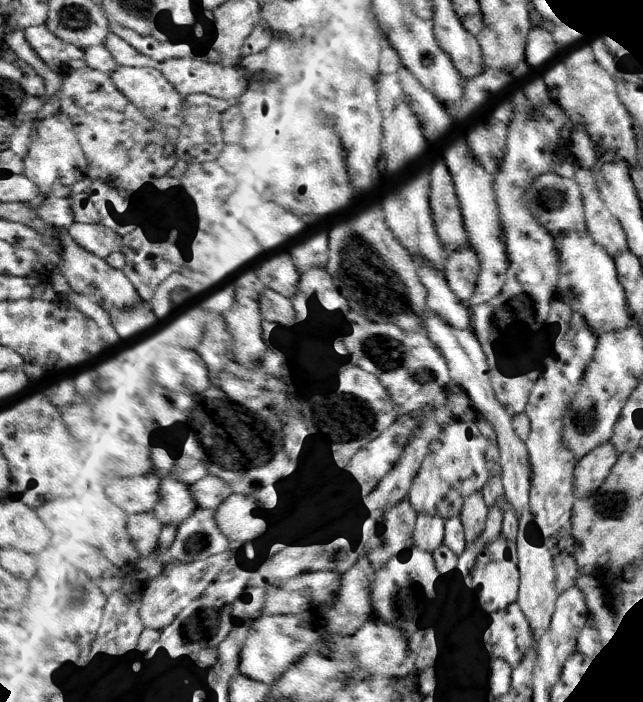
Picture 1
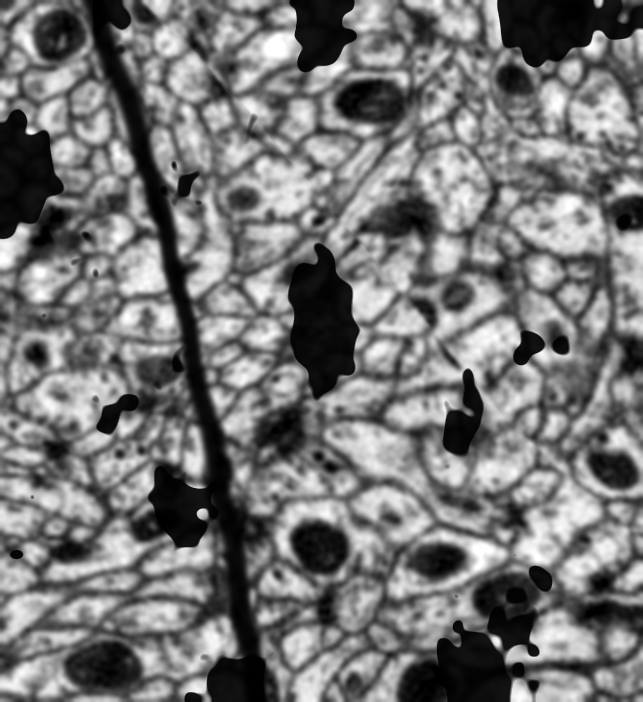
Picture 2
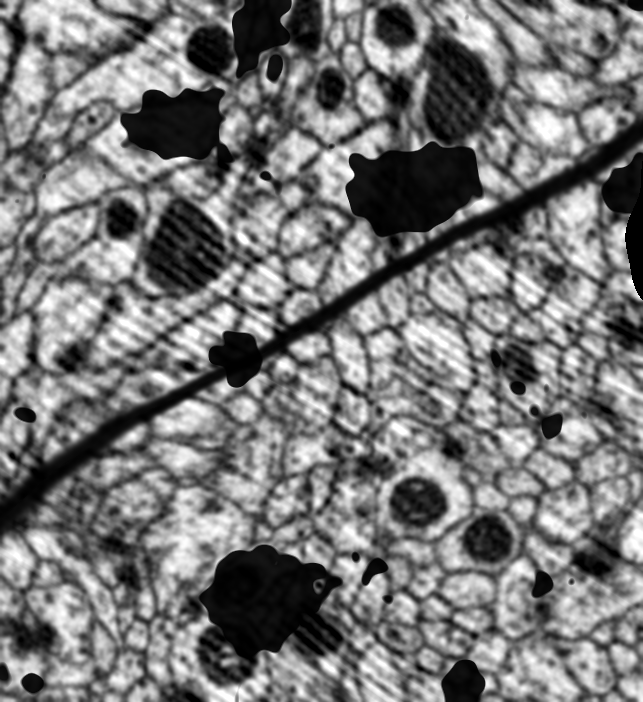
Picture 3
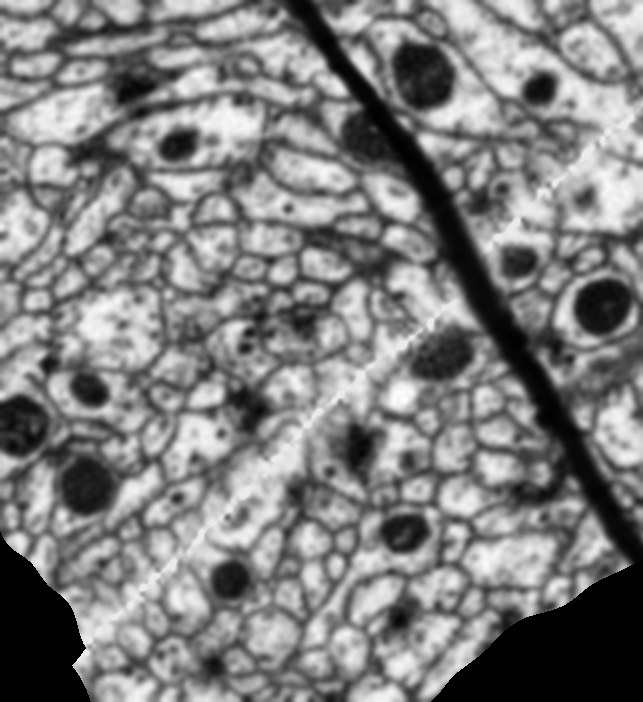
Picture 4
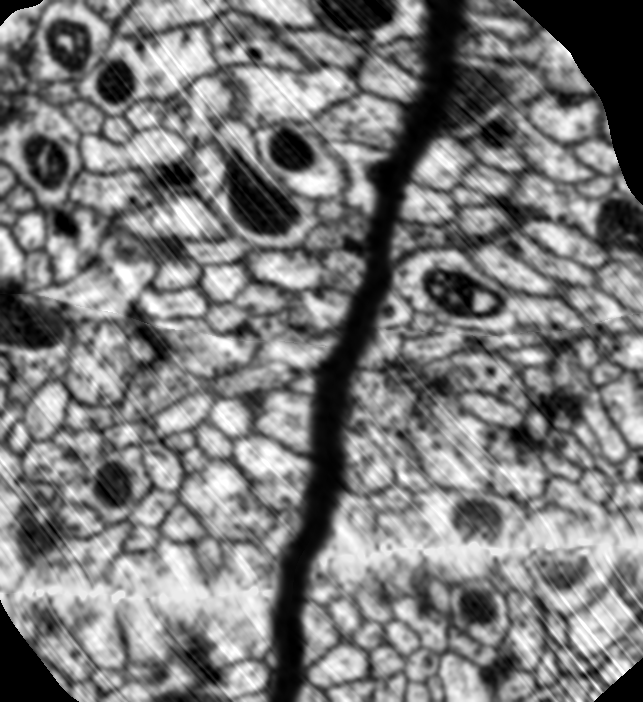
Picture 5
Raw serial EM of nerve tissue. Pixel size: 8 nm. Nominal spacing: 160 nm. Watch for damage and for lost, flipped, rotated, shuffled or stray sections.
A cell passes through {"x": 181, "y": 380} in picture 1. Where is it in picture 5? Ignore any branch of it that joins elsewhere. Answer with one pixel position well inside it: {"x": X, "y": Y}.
{"x": 232, "y": 417}

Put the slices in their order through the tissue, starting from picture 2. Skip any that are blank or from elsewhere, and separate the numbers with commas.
2, 5, 3, 4, 1

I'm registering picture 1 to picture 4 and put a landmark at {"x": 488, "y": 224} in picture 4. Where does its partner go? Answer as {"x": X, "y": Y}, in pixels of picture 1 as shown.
{"x": 435, "y": 437}

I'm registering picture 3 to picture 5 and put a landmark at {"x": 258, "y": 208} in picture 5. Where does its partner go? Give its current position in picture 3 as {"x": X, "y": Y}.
{"x": 202, "y": 244}

